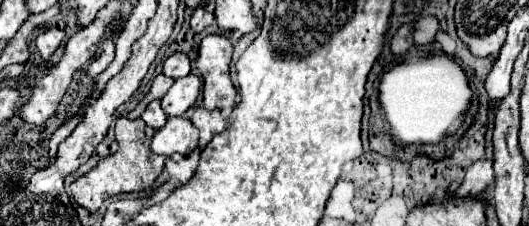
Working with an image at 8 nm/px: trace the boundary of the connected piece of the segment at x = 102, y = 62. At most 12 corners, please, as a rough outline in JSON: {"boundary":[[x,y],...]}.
{"boundary":[[114,38],[102,42],[102,52],[90,62],[88,76],[102,74],[114,60]]}

